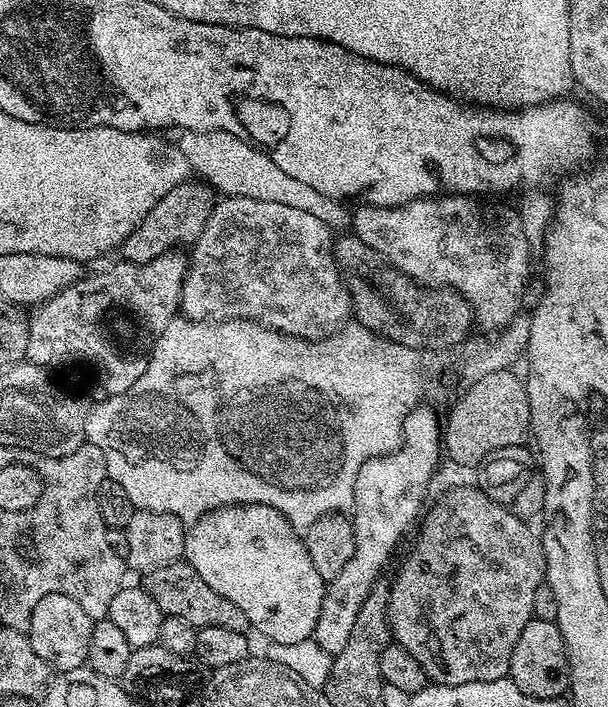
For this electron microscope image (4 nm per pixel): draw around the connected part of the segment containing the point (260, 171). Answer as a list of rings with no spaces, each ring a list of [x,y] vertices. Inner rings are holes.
[[[221,128],[208,131],[183,129],[179,136],[176,145],[186,158],[189,169],[198,172],[196,174],[213,189],[226,196],[276,202],[276,172],[282,170],[263,149]]]

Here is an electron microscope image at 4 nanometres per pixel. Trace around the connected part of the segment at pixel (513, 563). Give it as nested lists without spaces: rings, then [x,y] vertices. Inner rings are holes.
[[[460,484],[457,488],[450,489],[432,509],[429,507],[423,513],[418,524],[420,533],[417,534],[416,541],[413,542],[412,549],[408,552],[408,557],[401,562],[396,577],[390,580],[388,590],[388,631],[391,639],[400,645],[402,650],[406,650],[408,654],[413,656],[414,661],[418,662],[431,683],[445,684],[446,686],[462,686],[466,682],[494,682],[495,680],[503,680],[508,676],[508,667],[510,666],[510,658],[514,654],[514,645],[518,643],[518,637],[521,636],[522,630],[526,630],[528,623],[534,619],[532,615],[534,593],[538,591],[538,586],[545,583],[546,580],[544,545],[541,537],[537,533],[535,536],[528,529],[531,527],[513,514],[511,507],[494,502],[479,486],[469,484]]]

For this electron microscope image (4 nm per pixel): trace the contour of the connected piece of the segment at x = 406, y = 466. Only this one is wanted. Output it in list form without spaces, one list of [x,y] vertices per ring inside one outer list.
[[[424,407],[413,408],[404,419],[404,435],[395,452],[370,458],[362,462],[362,470],[358,470],[350,509],[354,530],[354,558],[350,558],[350,562],[338,570],[333,580],[325,583],[322,610],[311,634],[311,639],[331,657],[337,656],[346,646],[350,633],[354,631],[358,610],[362,610],[362,602],[366,602],[370,590],[383,577],[380,575],[392,551],[399,546],[404,531],[412,523],[412,527],[417,523],[425,507],[424,495],[432,484],[432,475],[440,464],[440,456],[442,460],[442,420],[436,417],[434,409]]]

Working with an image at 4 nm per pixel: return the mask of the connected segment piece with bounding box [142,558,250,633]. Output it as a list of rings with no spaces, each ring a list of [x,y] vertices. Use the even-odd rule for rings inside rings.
[[[183,558],[174,561],[170,566],[158,566],[158,570],[147,573],[143,577],[142,586],[148,591],[150,598],[158,602],[165,616],[182,618],[182,622],[190,622],[190,626],[196,629],[222,626],[226,630],[238,630],[242,633],[249,631],[250,625],[246,614],[242,614],[242,610],[238,610],[234,602],[222,598],[222,594],[210,590],[210,586],[206,586],[202,578],[198,578],[194,566],[190,566]]]

